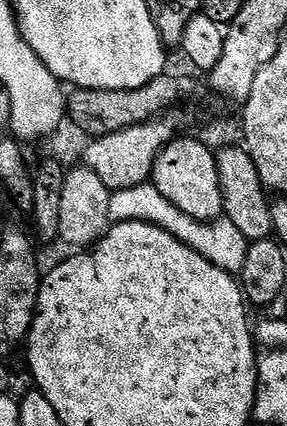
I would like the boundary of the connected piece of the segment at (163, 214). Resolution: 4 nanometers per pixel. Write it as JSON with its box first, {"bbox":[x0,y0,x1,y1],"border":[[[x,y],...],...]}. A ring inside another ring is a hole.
{"bbox":[110,182,250,274],"border":[[[150,182],[130,189],[113,191],[110,202],[110,220],[113,223],[152,223],[174,236],[179,242],[186,243],[188,247],[210,260],[216,267],[231,274],[240,272],[242,265],[245,264],[246,252],[250,245],[248,239],[242,236],[242,232],[238,231],[238,228],[234,227],[229,220],[219,218],[211,223],[197,223],[192,217],[186,216],[184,212],[170,204]]]}

